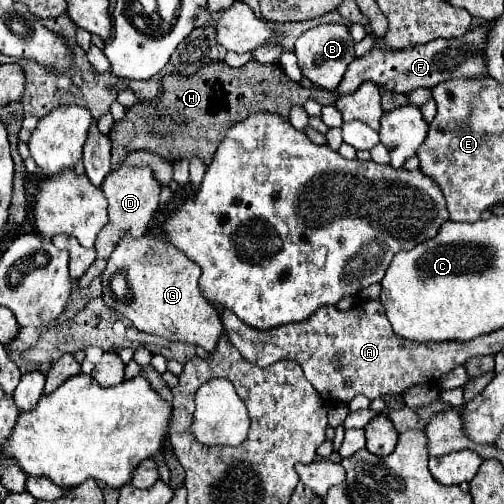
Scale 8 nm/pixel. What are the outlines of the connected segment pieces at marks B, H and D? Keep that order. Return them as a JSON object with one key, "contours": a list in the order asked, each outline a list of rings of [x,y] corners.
{"contours":[[[[321,24],[299,36],[299,40],[295,44],[295,56],[299,60],[299,68],[305,78],[309,78],[313,84],[317,84],[325,90],[335,90],[341,84],[347,66],[355,60],[355,42],[353,42],[347,26]]],[[[255,58],[239,68],[213,62],[193,76],[169,74],[163,78],[163,96],[157,102],[139,102],[127,110],[121,122],[115,122],[109,134],[113,142],[113,168],[133,150],[157,152],[167,162],[197,156],[203,164],[209,164],[219,140],[235,122],[245,120],[253,112],[275,112],[289,118],[291,106],[303,106],[309,96],[311,90],[289,80],[280,66],[261,64]]],[[[123,164],[121,168],[109,172],[109,176],[101,184],[101,190],[103,190],[107,202],[109,202],[109,208],[107,208],[109,222],[103,226],[103,230],[99,232],[99,236],[95,240],[97,260],[95,260],[95,264],[91,264],[87,274],[79,278],[79,286],[87,286],[95,276],[103,274],[107,260],[109,260],[109,254],[117,248],[117,244],[123,236],[143,236],[147,232],[149,220],[155,214],[155,210],[159,208],[161,188],[163,188],[163,184],[159,184],[159,180],[155,178],[155,174],[149,166]]]]}

